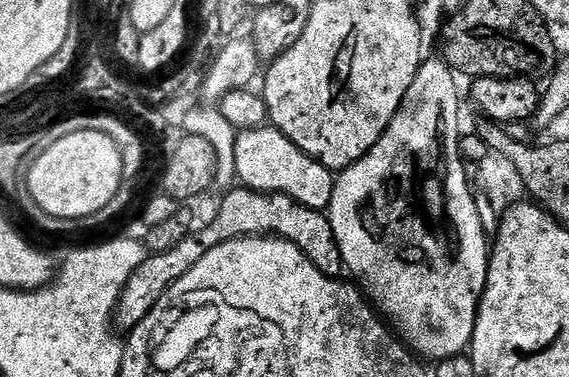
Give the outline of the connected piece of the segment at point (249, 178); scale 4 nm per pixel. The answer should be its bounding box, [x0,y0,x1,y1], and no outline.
[236,124,335,208]

